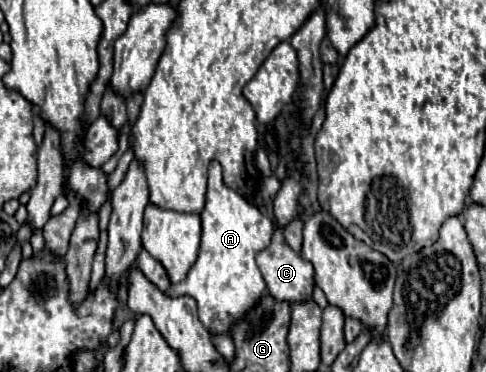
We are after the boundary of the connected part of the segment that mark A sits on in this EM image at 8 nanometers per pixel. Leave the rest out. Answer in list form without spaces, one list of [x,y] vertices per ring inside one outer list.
[[[211,162],[205,208],[201,212],[201,228],[201,248],[195,264],[187,272],[185,280],[170,286],[165,293],[171,297],[193,296],[197,300],[203,326],[209,332],[227,334],[229,324],[247,314],[247,310],[251,310],[265,292],[265,282],[255,264],[255,256],[269,246],[273,224],[241,194],[225,186],[221,166],[217,162]]]

